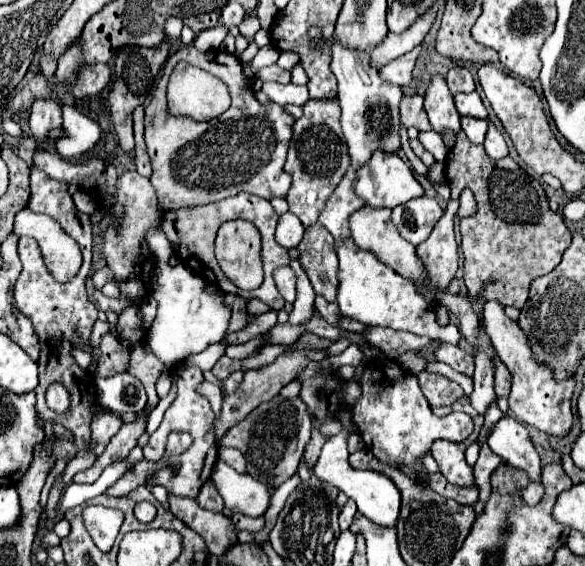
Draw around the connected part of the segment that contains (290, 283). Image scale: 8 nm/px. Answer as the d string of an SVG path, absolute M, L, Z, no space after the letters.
M285 265L285 267L279 267L273 271L273 279L275 279L275 285L279 289L279 293L285 297L285 301L293 303L296 298L296 275Z

